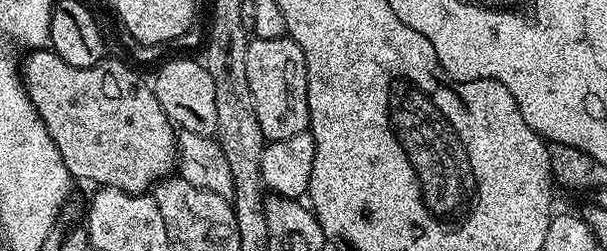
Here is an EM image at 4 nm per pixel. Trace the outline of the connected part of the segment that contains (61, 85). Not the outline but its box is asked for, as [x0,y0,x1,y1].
[22,48,178,194]

